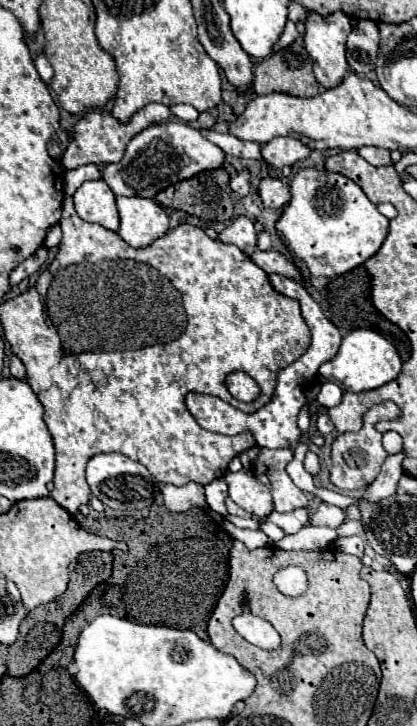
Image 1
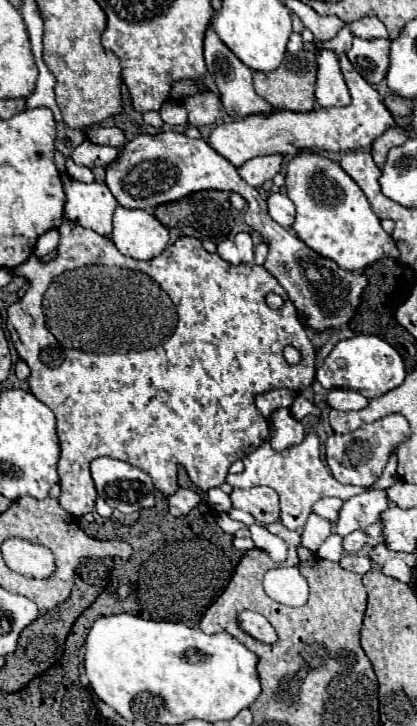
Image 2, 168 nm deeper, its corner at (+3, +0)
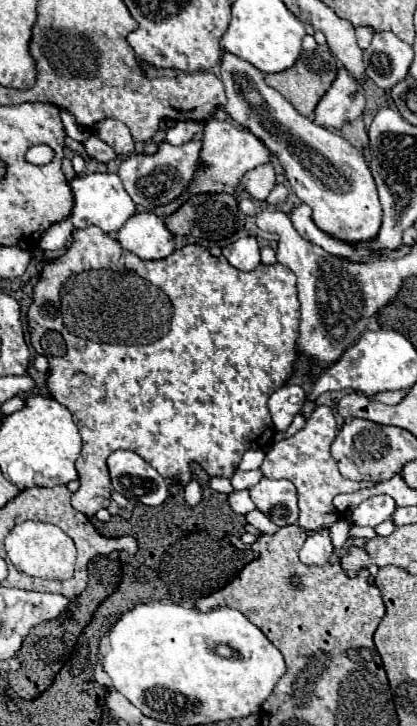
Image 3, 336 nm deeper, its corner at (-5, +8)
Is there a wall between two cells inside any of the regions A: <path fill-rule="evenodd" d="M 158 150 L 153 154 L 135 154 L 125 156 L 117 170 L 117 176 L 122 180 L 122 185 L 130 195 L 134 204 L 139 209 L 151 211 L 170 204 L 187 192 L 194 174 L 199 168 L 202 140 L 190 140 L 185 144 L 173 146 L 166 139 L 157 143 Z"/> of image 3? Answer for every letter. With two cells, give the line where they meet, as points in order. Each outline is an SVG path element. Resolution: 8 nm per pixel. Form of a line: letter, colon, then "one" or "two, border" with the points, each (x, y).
A: one

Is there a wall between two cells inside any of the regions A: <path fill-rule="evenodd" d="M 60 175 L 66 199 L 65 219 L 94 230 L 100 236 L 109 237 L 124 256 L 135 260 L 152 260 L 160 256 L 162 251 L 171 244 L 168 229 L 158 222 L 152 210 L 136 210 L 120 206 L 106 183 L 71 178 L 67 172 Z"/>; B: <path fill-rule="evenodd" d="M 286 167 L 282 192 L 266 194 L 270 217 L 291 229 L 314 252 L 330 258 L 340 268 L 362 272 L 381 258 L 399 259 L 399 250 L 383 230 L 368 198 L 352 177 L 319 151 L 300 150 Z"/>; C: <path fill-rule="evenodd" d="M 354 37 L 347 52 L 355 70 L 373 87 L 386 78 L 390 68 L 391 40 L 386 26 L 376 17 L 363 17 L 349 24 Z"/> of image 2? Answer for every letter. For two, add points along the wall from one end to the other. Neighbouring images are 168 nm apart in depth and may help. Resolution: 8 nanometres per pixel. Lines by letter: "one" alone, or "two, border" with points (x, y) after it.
A: two, border (118, 204), (113, 211), (112, 228), (109, 237)
B: two, border (282, 192), (293, 203), (295, 210), (291, 229)
C: two, border (354, 39), (356, 37), (362, 39), (372, 39), (374, 37), (388, 39)

